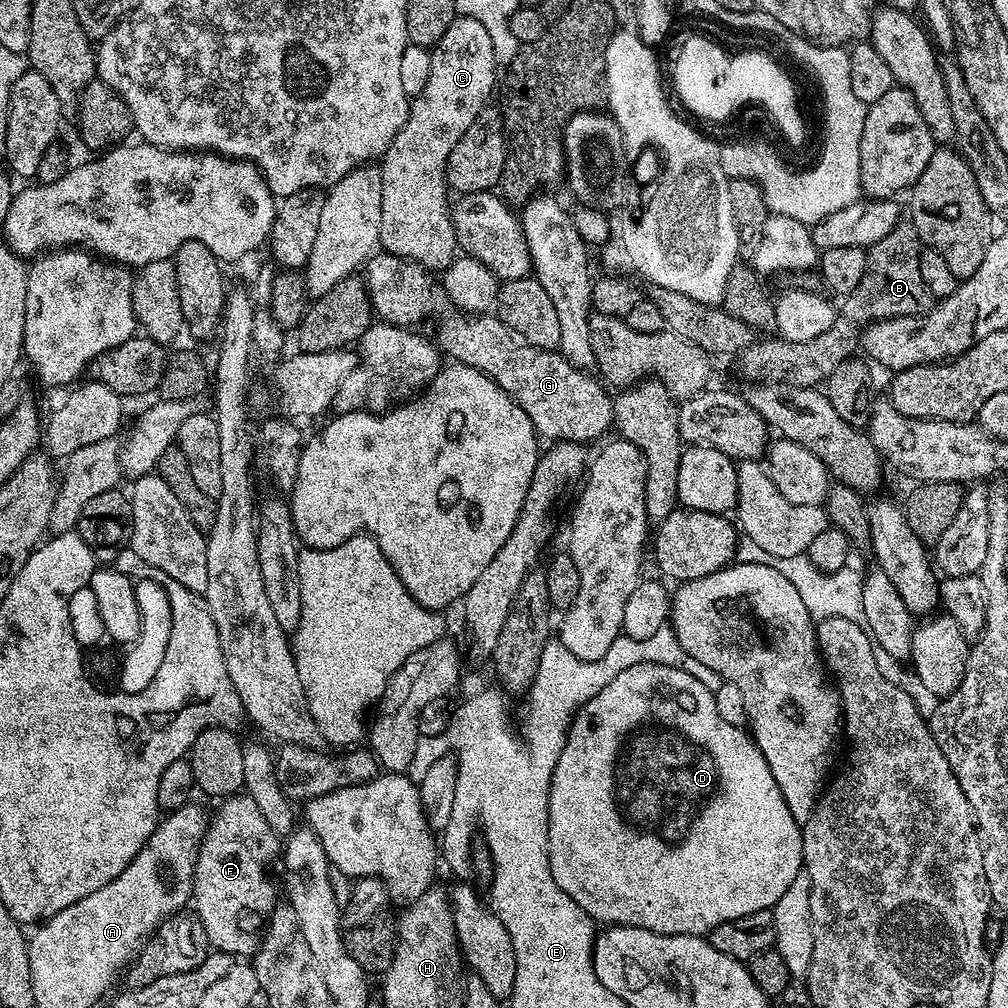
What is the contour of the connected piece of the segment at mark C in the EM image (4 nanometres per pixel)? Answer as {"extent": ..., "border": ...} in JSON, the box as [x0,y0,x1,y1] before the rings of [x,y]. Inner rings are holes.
{"extent":[378,15,498,270],"border":[[[457,15],[456,20],[450,22],[450,30],[446,30],[446,34],[442,34],[442,38],[431,49],[430,53],[430,72],[426,86],[423,87],[421,93],[411,97],[406,122],[402,126],[402,130],[398,130],[398,134],[392,139],[390,146],[386,149],[378,164],[380,177],[382,178],[382,226],[380,227],[379,247],[390,254],[412,260],[415,264],[421,264],[426,269],[435,270],[435,268],[437,268],[437,270],[443,270],[450,267],[458,255],[458,245],[456,235],[454,234],[454,226],[452,225],[450,199],[448,200],[448,196],[450,197],[450,189],[448,181],[444,178],[446,174],[446,162],[450,158],[450,150],[454,150],[458,138],[462,138],[462,134],[466,134],[466,130],[470,130],[474,118],[478,118],[480,111],[491,101],[488,99],[492,96],[492,87],[494,87],[495,84],[497,87],[498,84],[498,76],[496,80],[498,61],[496,59],[496,47],[490,38],[490,34],[486,30],[486,26],[482,26],[482,22],[478,22],[474,18],[461,15]]]}

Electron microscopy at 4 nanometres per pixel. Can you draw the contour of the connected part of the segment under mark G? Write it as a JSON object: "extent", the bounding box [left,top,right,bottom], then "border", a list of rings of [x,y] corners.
{"extent":[434,310,613,445],"border":[[[452,310],[449,316],[441,318],[434,340],[449,361],[470,366],[491,378],[528,415],[530,422],[536,427],[537,437],[544,439],[545,436],[548,442],[585,445],[588,440],[598,439],[607,428],[609,431],[613,427],[613,397],[610,392],[608,396],[609,389],[595,375],[589,374],[585,369],[574,367],[559,351],[535,348],[532,344],[526,344],[518,330],[510,330],[510,326],[506,326],[506,322],[502,322],[495,314],[468,315],[459,310]]]}

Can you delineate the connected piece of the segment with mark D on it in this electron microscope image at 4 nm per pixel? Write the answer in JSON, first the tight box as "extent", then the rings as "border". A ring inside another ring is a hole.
{"extent":[548,664,804,936],"border":[[[639,664],[638,666],[630,666],[630,670],[622,670],[622,674],[618,674],[618,678],[611,680],[610,686],[598,690],[598,694],[594,694],[594,698],[590,698],[590,702],[582,705],[572,720],[572,725],[568,728],[566,746],[562,746],[562,758],[558,758],[558,766],[554,766],[552,785],[548,795],[548,861],[550,862],[550,874],[554,874],[554,882],[558,882],[560,889],[566,894],[570,894],[570,898],[574,902],[578,902],[578,906],[582,906],[582,910],[586,910],[586,914],[591,916],[593,921],[604,926],[625,924],[631,928],[641,928],[667,936],[704,936],[712,932],[714,926],[718,926],[722,922],[730,922],[734,918],[742,918],[746,914],[767,912],[772,909],[778,902],[778,898],[782,898],[786,886],[790,886],[790,882],[794,882],[796,875],[803,869],[802,838],[804,833],[801,824],[796,821],[794,814],[790,814],[790,806],[786,806],[786,798],[782,798],[782,790],[778,790],[778,782],[774,782],[774,774],[770,774],[770,766],[766,766],[766,758],[762,758],[762,750],[758,750],[756,741],[744,728],[730,726],[730,722],[724,721],[718,715],[718,706],[714,706],[712,694],[710,690],[706,690],[706,686],[702,686],[702,682],[698,682],[698,678],[686,674],[686,670],[674,666]],[[640,812],[644,812],[646,823],[656,824],[656,832],[661,837],[655,836],[652,832],[640,832]]]}

